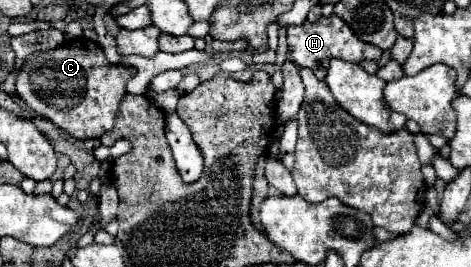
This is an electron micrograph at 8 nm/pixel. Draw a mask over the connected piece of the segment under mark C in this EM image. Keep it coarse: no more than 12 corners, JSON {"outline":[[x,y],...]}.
{"outline":[[80,38],[30,54],[16,92],[72,138],[100,138],[126,66]]}

